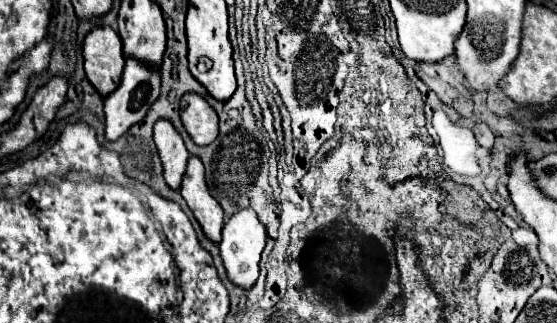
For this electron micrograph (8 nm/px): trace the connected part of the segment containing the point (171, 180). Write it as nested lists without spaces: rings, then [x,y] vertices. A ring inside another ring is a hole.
[[[166,118],[158,120],[154,124],[154,142],[160,154],[160,160],[164,164],[164,178],[170,184],[170,188],[180,188],[184,170],[186,170],[186,160],[188,160],[188,150],[174,128],[174,124]]]

